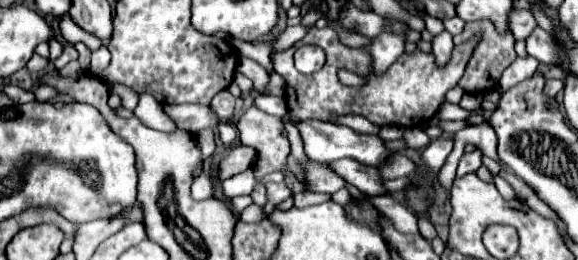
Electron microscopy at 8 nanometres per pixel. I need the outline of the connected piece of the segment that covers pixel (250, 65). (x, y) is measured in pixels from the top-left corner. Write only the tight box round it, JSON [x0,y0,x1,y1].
[238,57,270,95]

